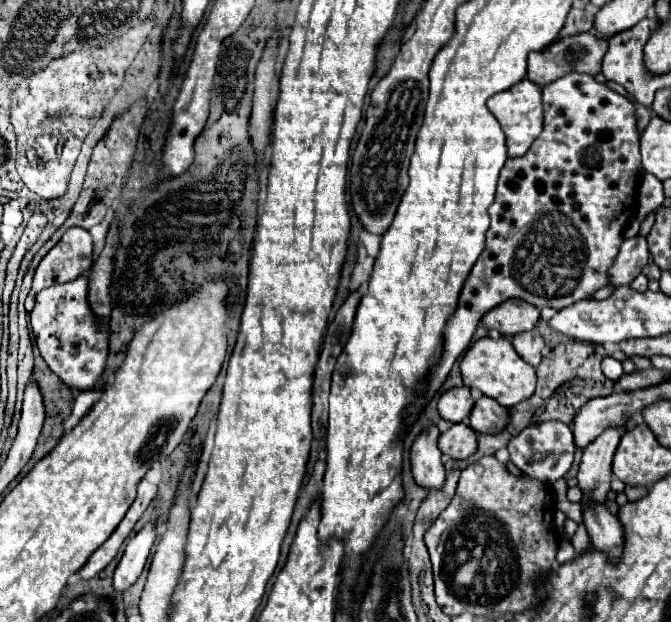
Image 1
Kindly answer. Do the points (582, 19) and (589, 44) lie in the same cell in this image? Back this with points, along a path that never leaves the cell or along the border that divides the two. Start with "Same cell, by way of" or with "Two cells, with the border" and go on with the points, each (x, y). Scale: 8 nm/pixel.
Two cells, with the border (559, 38), (567, 38), (568, 36), (575, 36), (576, 34), (581, 34), (582, 32), (593, 31)

